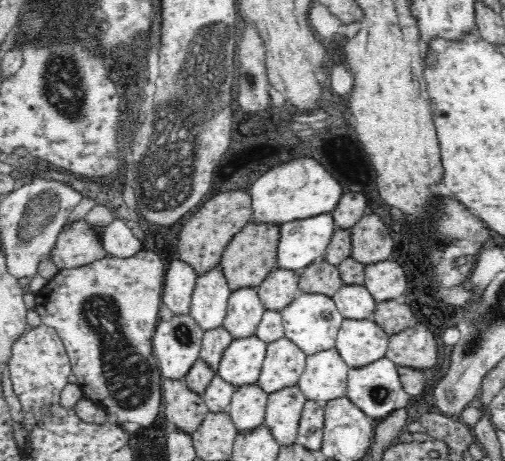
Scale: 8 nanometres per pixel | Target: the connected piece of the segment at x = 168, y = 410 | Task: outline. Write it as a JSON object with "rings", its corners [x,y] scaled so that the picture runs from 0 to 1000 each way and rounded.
{"rings":[[[323,824],[317,837],[331,913],[358,939],[382,944],[416,894],[400,861],[382,852],[364,826]]]}

